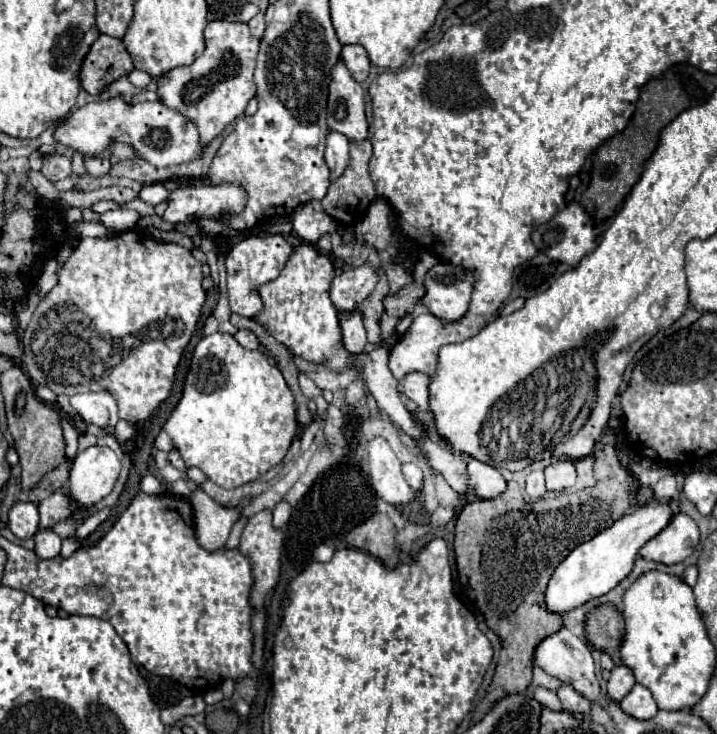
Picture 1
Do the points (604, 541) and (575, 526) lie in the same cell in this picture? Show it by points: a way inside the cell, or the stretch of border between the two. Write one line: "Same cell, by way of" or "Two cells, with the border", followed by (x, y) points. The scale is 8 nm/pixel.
Two cells, with the border (546, 601), (545, 592), (556, 567), (578, 545), (592, 539), (600, 531), (611, 527), (618, 519), (629, 513), (631, 509)

